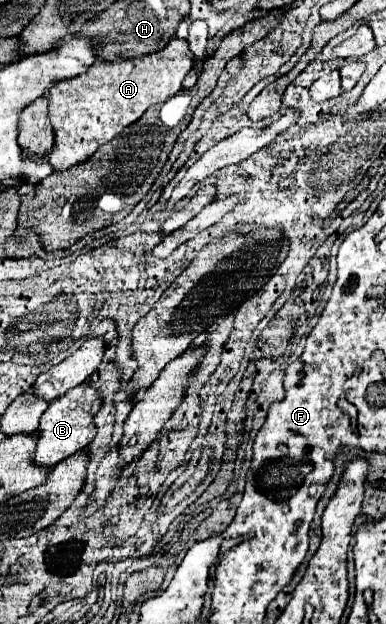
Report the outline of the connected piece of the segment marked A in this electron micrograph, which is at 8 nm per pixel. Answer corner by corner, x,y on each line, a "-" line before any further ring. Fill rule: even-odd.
174,36
160,52
142,54
138,58
118,58
114,62
96,60
86,74
54,82
48,90
48,118
54,128
54,146
50,154
46,154
46,162
54,166
54,172
84,162
98,146
110,142
128,124
136,122
146,108
174,96
192,66
194,54
190,54
188,42

